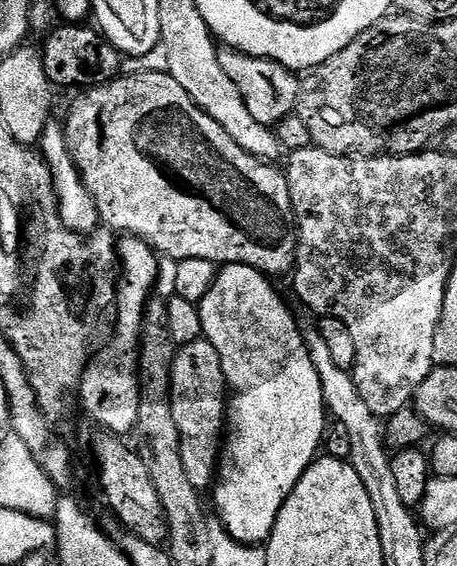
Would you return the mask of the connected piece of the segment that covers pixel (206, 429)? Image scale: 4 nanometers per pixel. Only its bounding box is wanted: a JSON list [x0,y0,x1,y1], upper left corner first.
[171,338,229,490]

